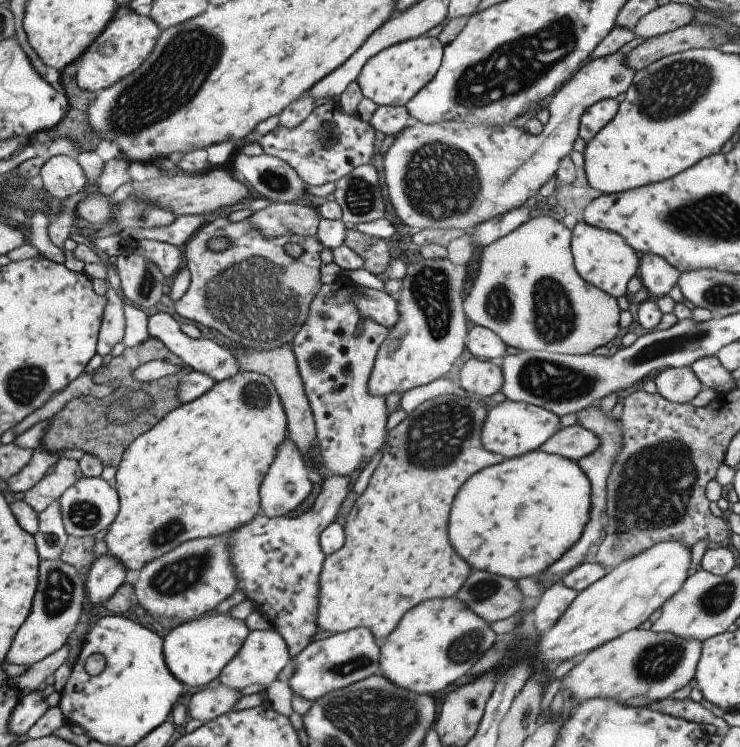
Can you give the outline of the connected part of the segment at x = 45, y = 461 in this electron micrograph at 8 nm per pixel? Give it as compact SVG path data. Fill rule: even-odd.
M43 446L33 449L28 464L5 481L9 490L13 493L29 491L43 476L46 476L47 469L54 466L57 460L58 455L47 451Z

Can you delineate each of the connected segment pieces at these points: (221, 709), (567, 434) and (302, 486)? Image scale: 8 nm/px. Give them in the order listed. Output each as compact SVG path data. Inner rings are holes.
M221 684L215 688L203 688L189 698L187 716L202 723L214 720L231 711L240 697L237 690Z
M576 423L561 427L538 450L550 453L573 462L589 455L598 446L598 439Z
M285 438L276 447L273 461L259 486L259 513L267 517L281 517L295 510L309 495L311 484L307 479L307 470L302 456L292 442Z

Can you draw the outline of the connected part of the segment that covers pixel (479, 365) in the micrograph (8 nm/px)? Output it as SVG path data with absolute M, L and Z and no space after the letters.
M471 358L467 360L457 373L459 386L467 394L477 396L491 396L500 391L502 386L502 373L500 368L487 360Z

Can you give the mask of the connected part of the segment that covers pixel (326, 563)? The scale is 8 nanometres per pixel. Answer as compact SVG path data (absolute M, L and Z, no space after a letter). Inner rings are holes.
M439 396L423 401L387 432L383 456L343 522L343 547L325 555L322 561L314 621L319 631L335 635L364 627L374 640L379 640L386 638L411 608L430 599L453 597L459 591L471 569L447 542L447 512L467 478L504 460L482 448L480 429L486 412L485 405L474 400Z

